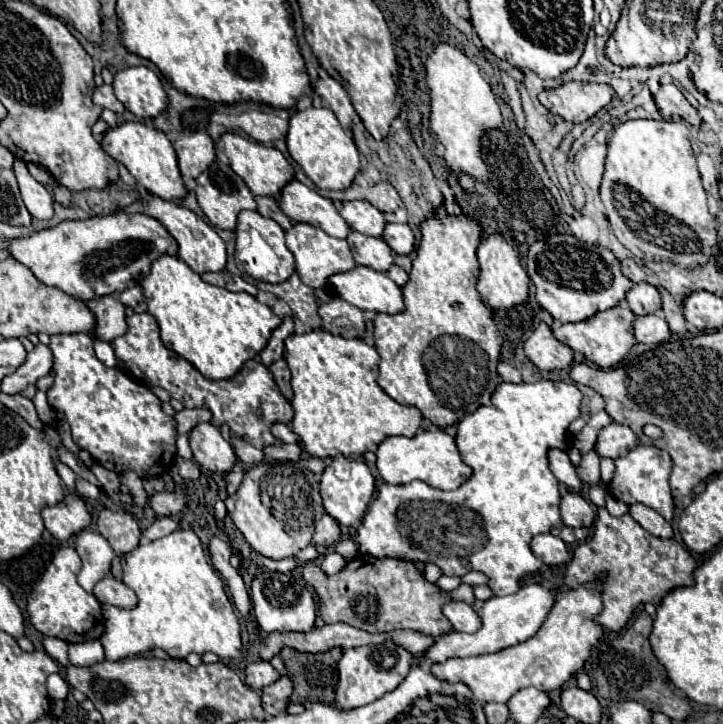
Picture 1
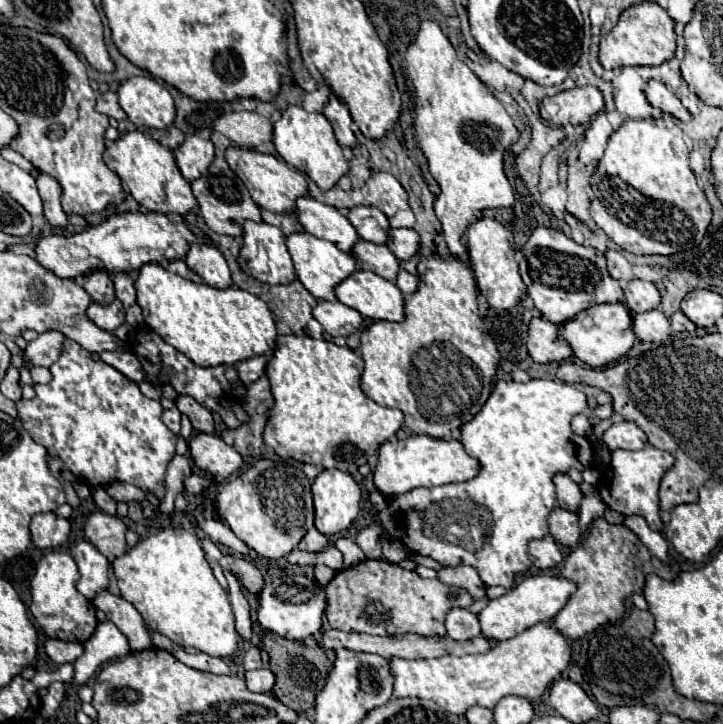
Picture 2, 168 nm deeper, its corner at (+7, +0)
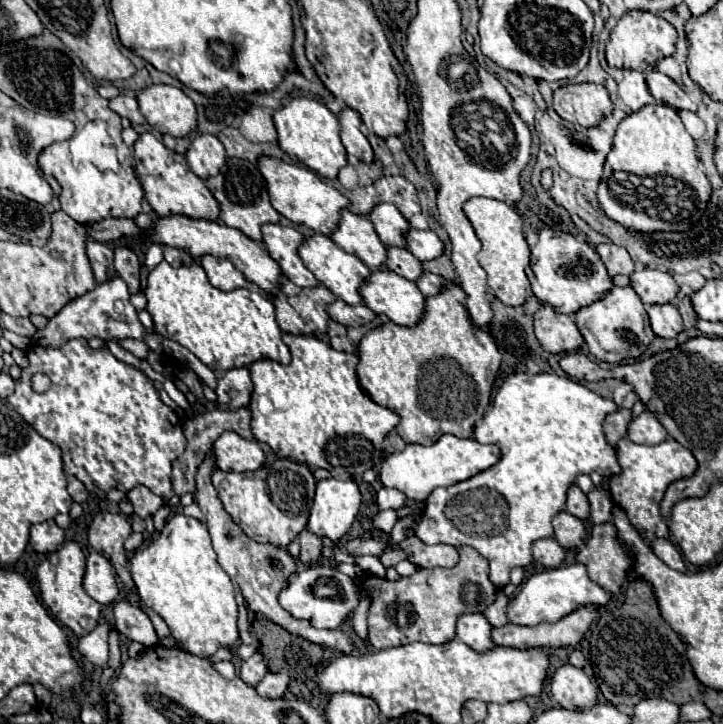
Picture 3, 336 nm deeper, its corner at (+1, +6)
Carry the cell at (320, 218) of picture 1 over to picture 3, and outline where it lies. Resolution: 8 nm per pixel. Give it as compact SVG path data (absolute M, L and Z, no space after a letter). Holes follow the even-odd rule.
M342 210L338 228L330 234L330 238L342 250L358 256L368 268L380 268L382 260L386 260L384 244L378 240L378 234L366 216Z

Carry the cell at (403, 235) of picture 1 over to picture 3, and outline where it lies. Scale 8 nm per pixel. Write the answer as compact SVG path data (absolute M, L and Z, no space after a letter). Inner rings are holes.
M410 228L406 234L406 248L420 260L432 260L438 258L444 250L440 238L432 230L414 230Z

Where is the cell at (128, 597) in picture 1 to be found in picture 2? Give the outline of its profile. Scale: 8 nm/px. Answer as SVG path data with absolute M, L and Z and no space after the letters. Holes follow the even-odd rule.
M102 592L96 596L94 606L100 608L112 624L116 624L116 628L128 638L128 644L132 650L152 648L152 642L140 612L128 600L114 596L110 592Z

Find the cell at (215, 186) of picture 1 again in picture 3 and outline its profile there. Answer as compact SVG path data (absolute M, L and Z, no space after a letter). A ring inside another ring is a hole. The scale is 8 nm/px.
M226 158L226 164L220 168L218 176L206 178L204 180L206 188L212 192L216 202L220 204L220 222L224 222L230 228L240 230L248 238L260 242L260 224L266 222L278 222L280 214L272 208L268 192L266 192L266 182L260 176L256 164L242 160L242 158Z

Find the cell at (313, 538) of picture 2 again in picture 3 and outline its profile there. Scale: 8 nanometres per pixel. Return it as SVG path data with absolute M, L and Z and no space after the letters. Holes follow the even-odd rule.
M304 530L298 536L298 540L300 540L300 546L302 546L302 552L300 552L302 562L312 562L312 560L320 558L320 552L322 552L322 538L320 536L316 536L310 530Z

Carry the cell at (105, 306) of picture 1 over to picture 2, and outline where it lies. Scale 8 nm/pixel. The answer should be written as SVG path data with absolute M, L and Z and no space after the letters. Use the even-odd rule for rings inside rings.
M92 270L92 274L84 274L84 278L78 278L76 282L98 304L110 304L116 298L112 278L110 278L110 274L104 274L104 270Z

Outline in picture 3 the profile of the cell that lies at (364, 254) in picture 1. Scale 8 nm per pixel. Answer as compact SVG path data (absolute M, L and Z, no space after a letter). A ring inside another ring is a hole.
M386 246L386 262L384 262L386 270L392 270L396 274L400 274L406 280L418 280L418 276L422 274L422 264L416 256L412 256L406 248L396 248L396 246Z

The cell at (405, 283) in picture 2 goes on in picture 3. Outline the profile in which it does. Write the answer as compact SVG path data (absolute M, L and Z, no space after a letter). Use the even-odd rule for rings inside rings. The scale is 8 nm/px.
M422 272L422 276L416 280L416 286L420 288L420 292L424 296L434 296L442 288L442 284L444 284L444 280L430 272Z

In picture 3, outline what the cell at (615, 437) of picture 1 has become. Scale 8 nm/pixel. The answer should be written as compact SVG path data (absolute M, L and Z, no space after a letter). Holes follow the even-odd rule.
M648 410L632 418L628 424L628 438L636 444L660 444L662 440L666 440L666 436L668 434L662 424Z

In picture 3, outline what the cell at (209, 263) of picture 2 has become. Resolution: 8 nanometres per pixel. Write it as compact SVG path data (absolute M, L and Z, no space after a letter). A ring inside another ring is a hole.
M202 256L200 264L210 280L210 284L218 290L236 290L236 288L246 288L248 282L242 276L242 272L238 272L234 268L234 264L226 258L218 258L218 256Z

